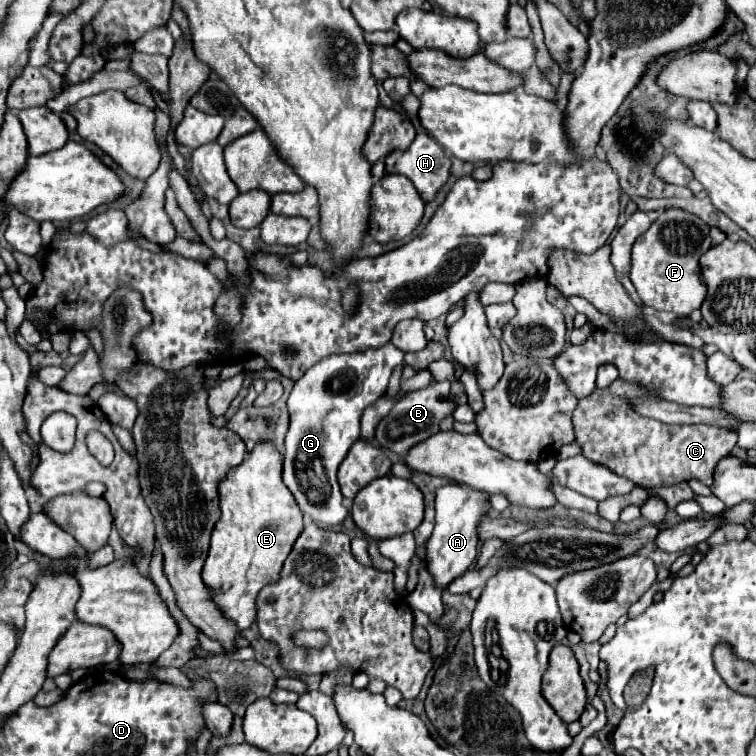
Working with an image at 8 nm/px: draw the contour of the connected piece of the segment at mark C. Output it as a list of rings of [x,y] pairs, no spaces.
[[[618,378],[612,386],[604,390],[596,388],[584,402],[578,402],[574,410],[574,430],[582,454],[642,488],[674,486],[690,478],[698,478],[702,484],[710,486],[716,464],[736,446],[736,436],[714,424],[676,426],[636,416],[636,412],[628,408],[632,396],[648,396],[648,392],[640,392],[638,384],[628,384]]]

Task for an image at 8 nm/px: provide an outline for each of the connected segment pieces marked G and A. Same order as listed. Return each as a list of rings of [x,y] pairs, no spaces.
[[[384,344],[354,354],[328,356],[294,382],[292,394],[288,396],[290,428],[284,442],[282,478],[310,520],[330,526],[340,524],[348,516],[336,480],[338,466],[360,436],[360,416],[364,408],[384,396],[392,370],[400,364],[404,364],[404,352],[394,344]]]
[[[448,484],[436,492],[436,526],[426,542],[426,560],[436,586],[444,590],[452,578],[464,574],[478,556],[478,526],[490,510],[490,494],[462,484]]]

